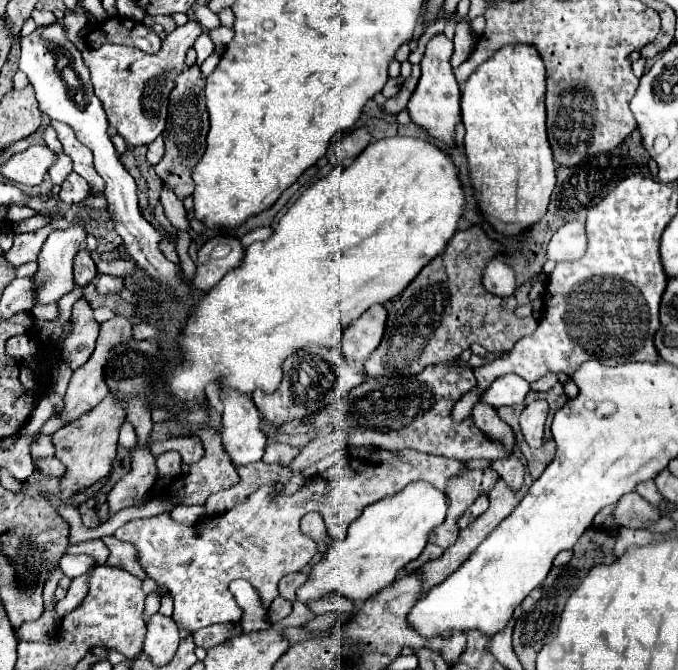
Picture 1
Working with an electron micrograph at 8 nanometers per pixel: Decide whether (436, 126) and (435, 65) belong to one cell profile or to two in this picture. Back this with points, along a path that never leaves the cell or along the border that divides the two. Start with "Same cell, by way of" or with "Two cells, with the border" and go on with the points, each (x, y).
Same cell, by way of (438, 99)

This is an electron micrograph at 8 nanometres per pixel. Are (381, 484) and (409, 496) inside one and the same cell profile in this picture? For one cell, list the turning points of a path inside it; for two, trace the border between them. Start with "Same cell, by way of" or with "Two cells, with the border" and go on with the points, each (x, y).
Two cells, with the border (335, 540), (346, 538), (350, 525), (360, 517), (368, 505), (395, 495), (410, 483), (424, 480), (429, 484), (437, 486), (438, 489), (445, 490)

